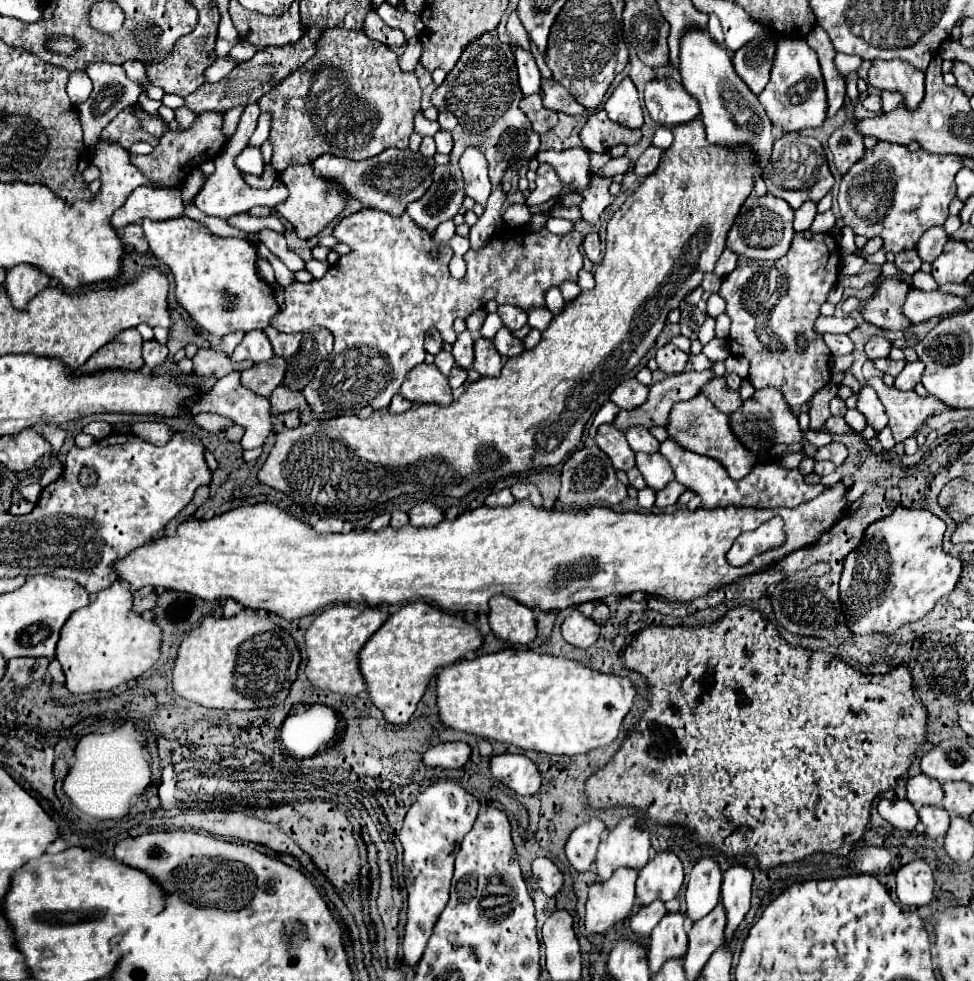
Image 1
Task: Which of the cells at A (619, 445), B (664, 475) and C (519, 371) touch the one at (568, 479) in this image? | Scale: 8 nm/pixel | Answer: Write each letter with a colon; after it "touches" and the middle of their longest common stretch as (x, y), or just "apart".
A: touches (606, 454)
B: apart
C: touches (573, 450)

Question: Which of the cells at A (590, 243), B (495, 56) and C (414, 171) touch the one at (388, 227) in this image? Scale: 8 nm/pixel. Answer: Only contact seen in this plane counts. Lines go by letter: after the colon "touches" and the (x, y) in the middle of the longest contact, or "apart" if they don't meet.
A: touches (580, 247)
B: touches (489, 240)
C: touches (386, 212)

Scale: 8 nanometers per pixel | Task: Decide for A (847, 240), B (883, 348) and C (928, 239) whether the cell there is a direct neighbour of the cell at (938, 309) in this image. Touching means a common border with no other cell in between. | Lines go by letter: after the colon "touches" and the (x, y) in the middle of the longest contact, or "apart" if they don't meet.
A: apart
B: apart
C: apart

